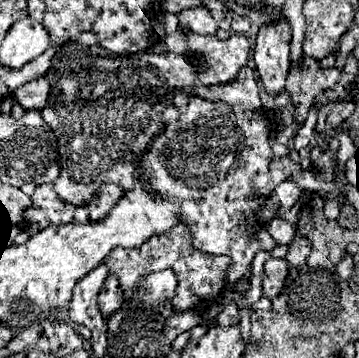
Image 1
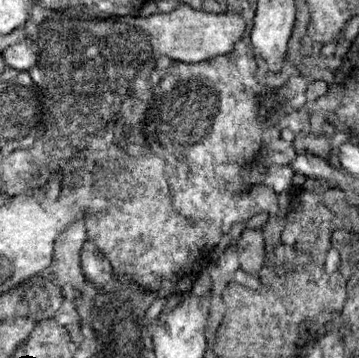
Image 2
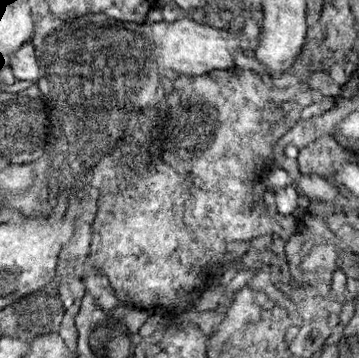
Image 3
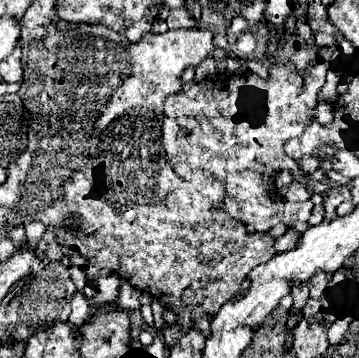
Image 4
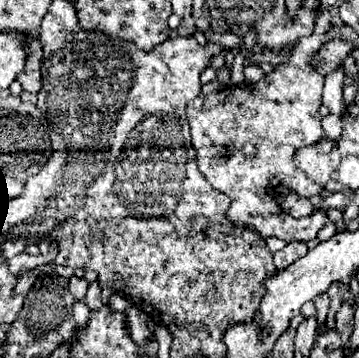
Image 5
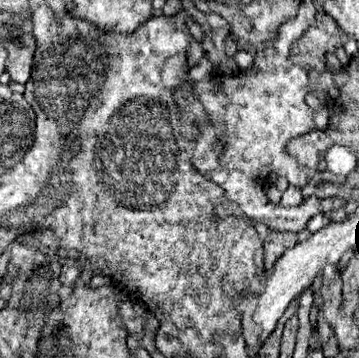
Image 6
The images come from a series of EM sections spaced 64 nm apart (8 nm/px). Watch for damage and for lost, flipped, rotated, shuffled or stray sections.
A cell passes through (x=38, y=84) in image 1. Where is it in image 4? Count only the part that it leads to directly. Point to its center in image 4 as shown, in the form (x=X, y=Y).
(x=9, y=68)

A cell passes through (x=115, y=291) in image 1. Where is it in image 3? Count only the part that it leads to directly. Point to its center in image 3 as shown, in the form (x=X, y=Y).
(x=102, y=292)

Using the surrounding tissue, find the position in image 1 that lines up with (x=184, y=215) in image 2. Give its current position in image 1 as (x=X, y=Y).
(x=206, y=250)

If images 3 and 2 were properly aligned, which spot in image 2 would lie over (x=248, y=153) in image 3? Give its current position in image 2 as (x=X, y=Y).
(x=245, y=138)

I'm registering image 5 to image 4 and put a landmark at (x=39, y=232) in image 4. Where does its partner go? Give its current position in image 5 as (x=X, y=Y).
(x=59, y=242)

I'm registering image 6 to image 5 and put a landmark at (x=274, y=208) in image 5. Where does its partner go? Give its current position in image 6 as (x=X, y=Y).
(x=265, y=197)

